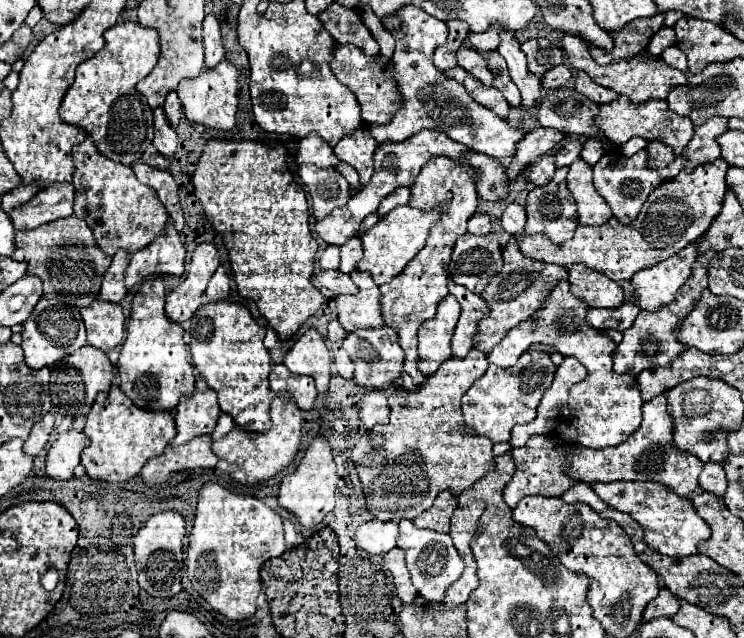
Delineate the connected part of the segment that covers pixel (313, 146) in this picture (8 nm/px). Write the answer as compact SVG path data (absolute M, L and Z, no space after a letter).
M308 135L300 141L300 147L296 151L296 163L298 165L312 163L312 165L328 169L328 167L336 167L342 161L334 155L334 149L322 137Z

